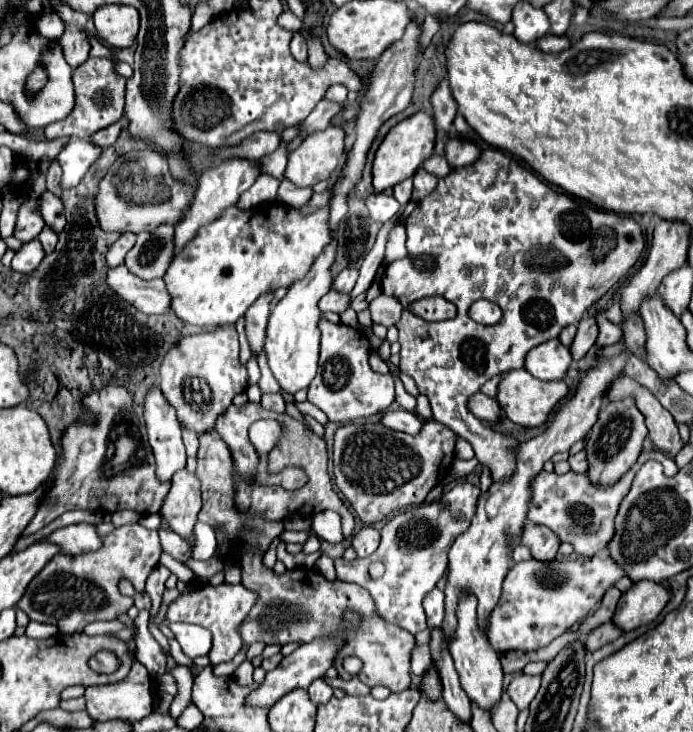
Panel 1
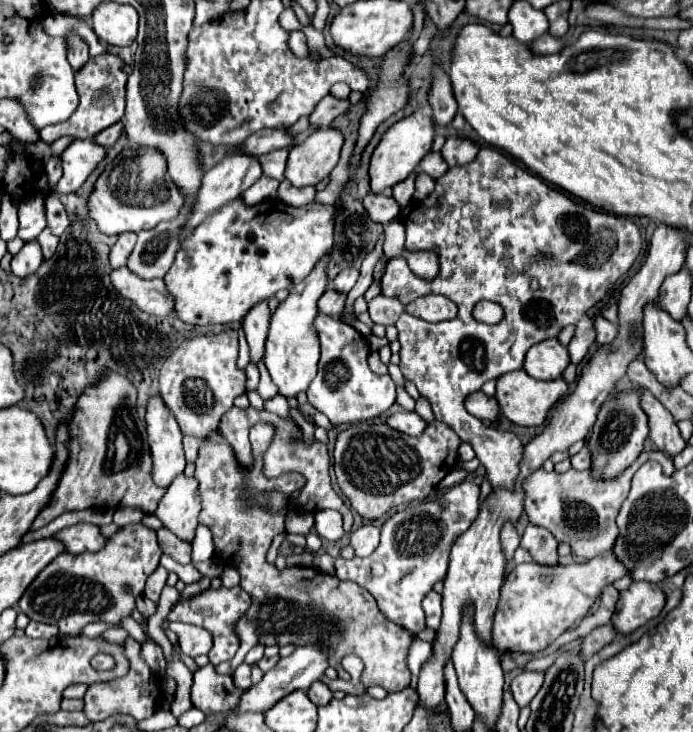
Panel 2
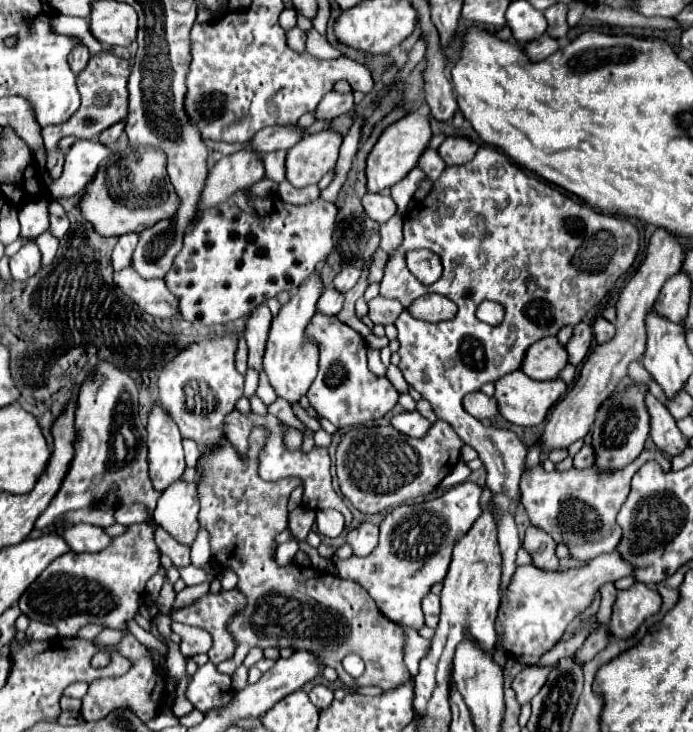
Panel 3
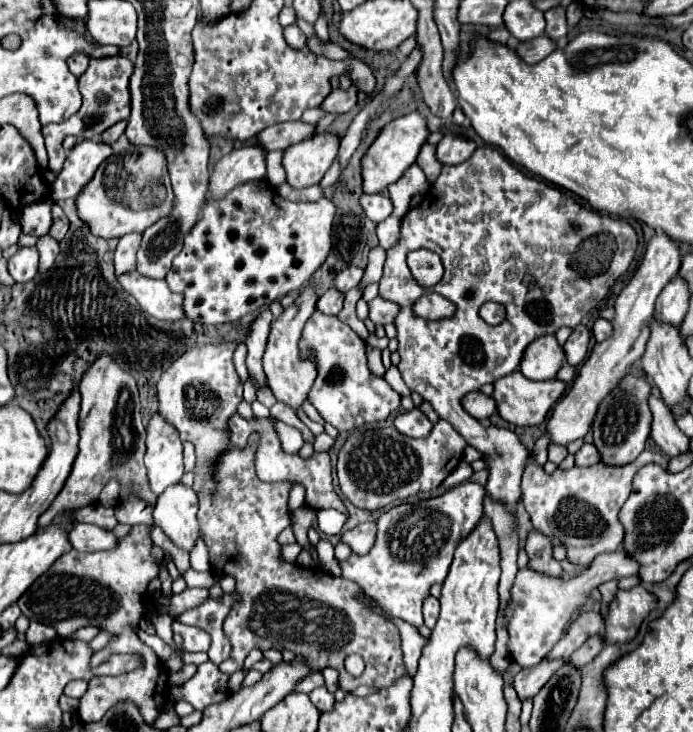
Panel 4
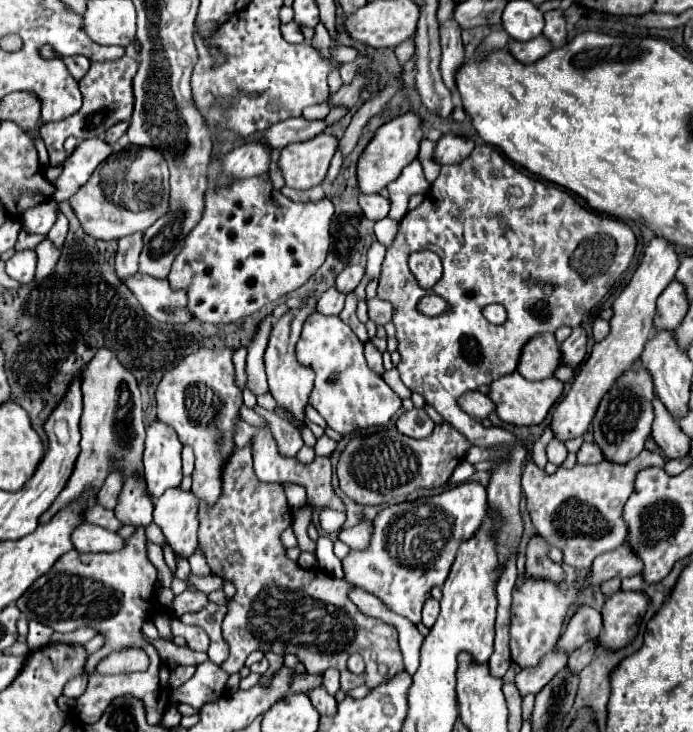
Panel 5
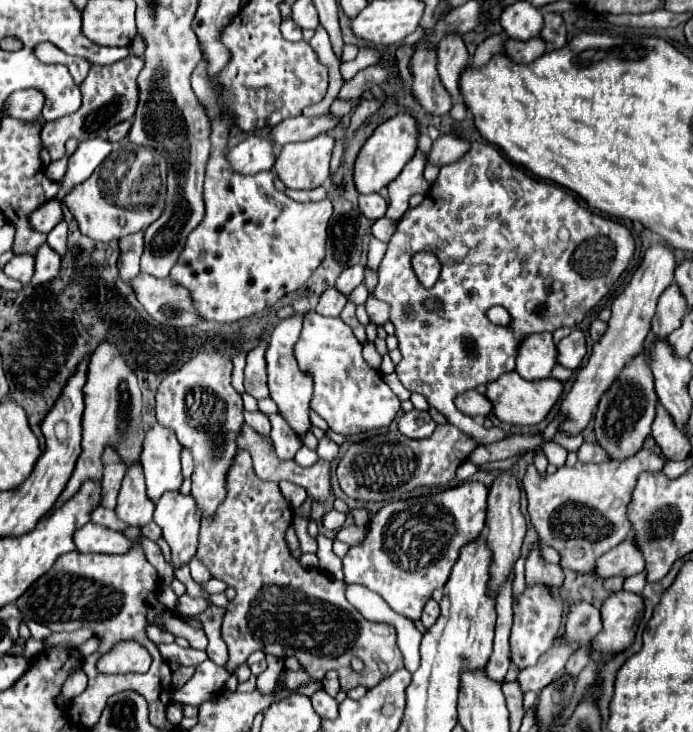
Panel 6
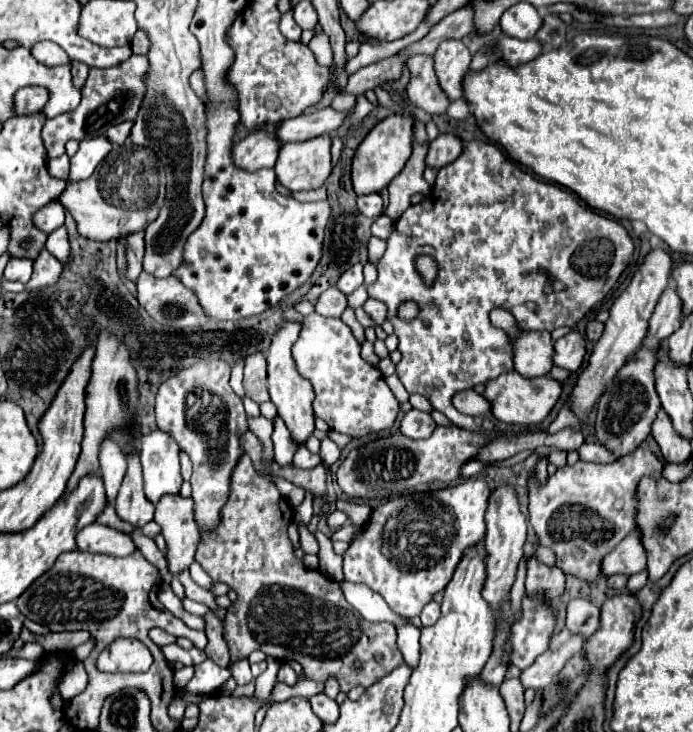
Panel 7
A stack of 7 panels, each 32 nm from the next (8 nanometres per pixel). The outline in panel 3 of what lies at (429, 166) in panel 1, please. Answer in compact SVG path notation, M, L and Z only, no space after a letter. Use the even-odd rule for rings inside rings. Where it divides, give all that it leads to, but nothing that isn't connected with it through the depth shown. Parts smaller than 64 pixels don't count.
M426 148L424 154L418 160L418 168L426 174L426 178L430 178L430 182L436 182L438 176L442 174L442 170L446 168L446 164L440 162L438 158L440 156L438 156L438 152L434 148Z

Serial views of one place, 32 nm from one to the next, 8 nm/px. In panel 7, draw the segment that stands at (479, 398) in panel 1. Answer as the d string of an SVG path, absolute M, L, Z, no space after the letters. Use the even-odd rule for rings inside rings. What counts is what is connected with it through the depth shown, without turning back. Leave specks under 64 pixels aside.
M462 390L452 398L454 406L458 408L458 412L468 414L468 416L482 416L490 410L488 400L480 394L476 394L474 390Z

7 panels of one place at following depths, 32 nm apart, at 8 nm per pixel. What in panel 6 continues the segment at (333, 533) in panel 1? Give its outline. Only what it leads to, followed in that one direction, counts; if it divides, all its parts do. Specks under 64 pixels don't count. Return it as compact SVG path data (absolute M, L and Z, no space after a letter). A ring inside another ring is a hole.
M332 510L332 512L326 512L326 514L324 514L322 524L324 524L326 530L338 530L338 528L342 528L344 520L346 520L346 514Z

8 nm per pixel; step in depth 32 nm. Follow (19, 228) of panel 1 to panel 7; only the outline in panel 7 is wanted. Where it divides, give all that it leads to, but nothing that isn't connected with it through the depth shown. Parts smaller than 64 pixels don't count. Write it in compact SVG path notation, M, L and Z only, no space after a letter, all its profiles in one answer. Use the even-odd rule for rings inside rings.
M54 200L52 204L46 204L44 208L40 208L40 212L36 212L36 216L34 216L34 224L46 234L60 228L64 224L64 208L62 208L62 204L58 200Z

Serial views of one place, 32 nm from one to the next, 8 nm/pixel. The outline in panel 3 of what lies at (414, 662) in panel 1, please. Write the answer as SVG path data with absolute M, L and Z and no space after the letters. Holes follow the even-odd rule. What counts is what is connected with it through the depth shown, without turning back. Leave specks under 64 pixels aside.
M398 624L398 626L402 628L404 638L406 638L406 642L404 642L404 664L410 672L410 676L416 676L418 662L424 656L424 652L428 650L428 640L424 640L416 630L412 630L404 624Z

